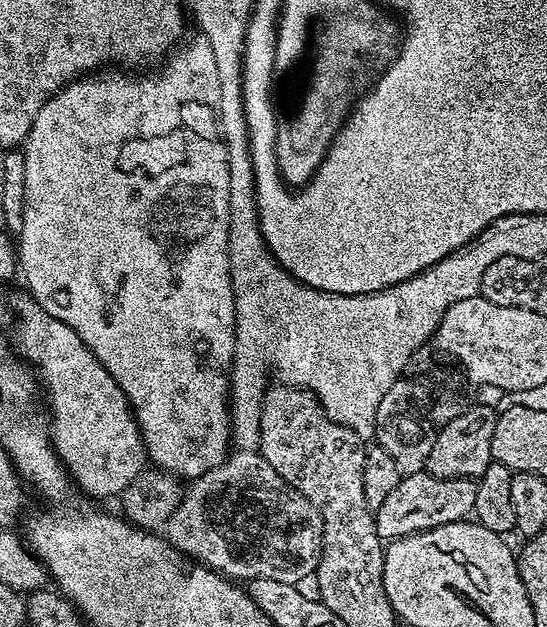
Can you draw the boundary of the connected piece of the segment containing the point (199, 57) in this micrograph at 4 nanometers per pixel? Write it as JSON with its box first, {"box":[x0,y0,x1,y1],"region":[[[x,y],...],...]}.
{"box":[17,39,235,479],"region":[[[196,39],[196,41],[189,42],[184,49],[182,47],[176,48],[162,62],[162,65],[163,69],[155,77],[143,77],[139,81],[135,81],[131,77],[84,75],[67,82],[63,88],[56,91],[39,108],[31,124],[31,130],[27,132],[27,139],[21,146],[21,152],[25,159],[25,183],[23,184],[25,187],[25,211],[23,212],[23,226],[17,235],[17,265],[21,270],[21,277],[23,273],[24,279],[27,280],[26,292],[31,294],[34,301],[41,303],[41,307],[45,311],[49,311],[49,315],[53,315],[53,319],[61,319],[61,323],[65,323],[65,327],[72,329],[85,343],[85,347],[89,347],[89,351],[93,351],[93,355],[105,367],[105,371],[109,371],[109,375],[113,375],[117,387],[121,387],[121,391],[127,397],[127,402],[131,405],[131,412],[135,414],[135,421],[139,425],[139,436],[143,439],[143,447],[150,464],[162,470],[170,471],[179,479],[194,479],[205,475],[211,469],[216,469],[227,458],[233,445],[231,440],[231,414],[229,412],[229,374],[231,372],[231,360],[233,359],[233,347],[235,346],[235,304],[231,294],[231,272],[227,259],[227,204],[229,203],[227,147],[220,140],[221,130],[217,124],[217,113],[213,108],[212,98],[211,101],[207,98],[207,88],[210,85],[212,88],[215,81],[213,51],[208,47],[207,42]]]}

